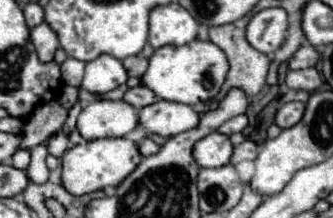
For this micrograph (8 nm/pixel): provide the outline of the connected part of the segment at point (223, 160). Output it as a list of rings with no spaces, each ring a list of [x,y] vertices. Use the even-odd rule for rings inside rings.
[[[214,131],[194,145],[192,155],[200,167],[222,167],[230,161],[232,143],[226,135]]]

